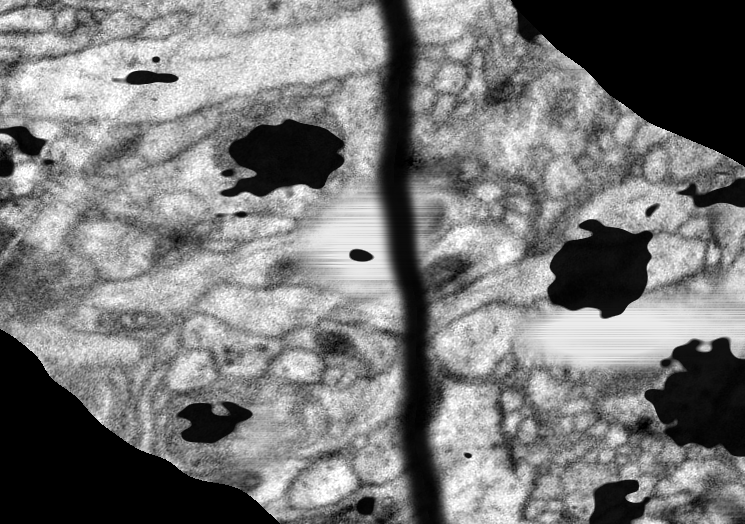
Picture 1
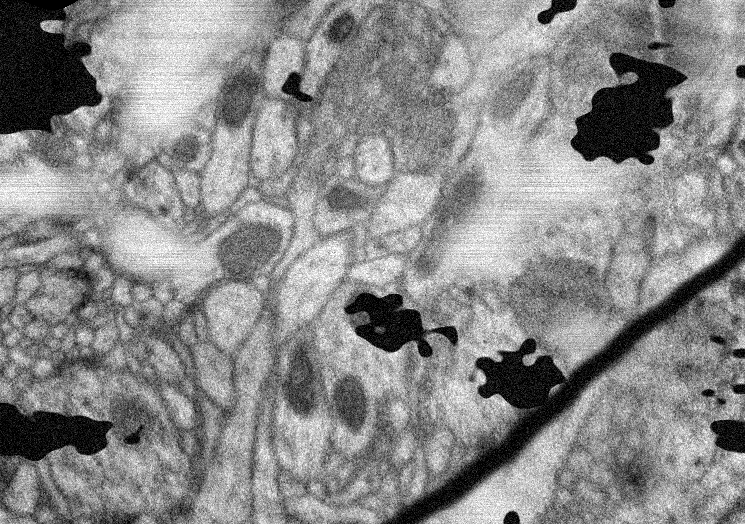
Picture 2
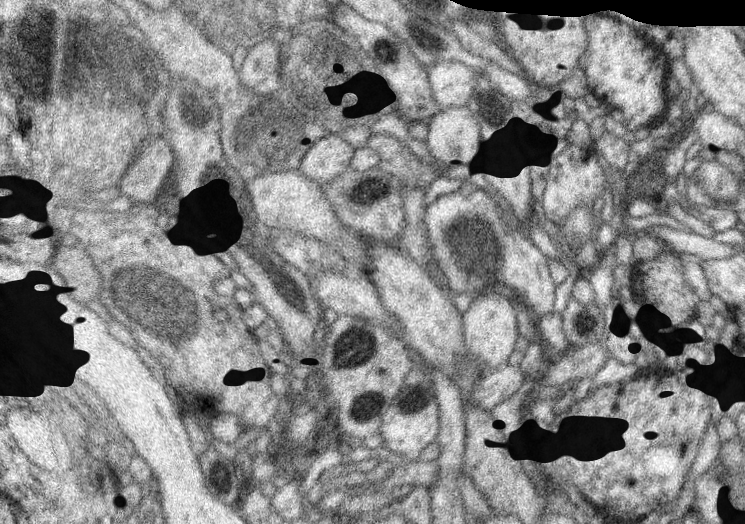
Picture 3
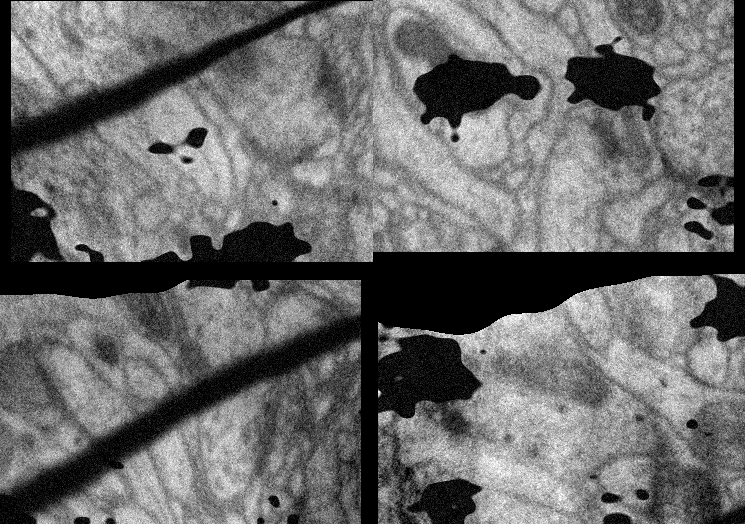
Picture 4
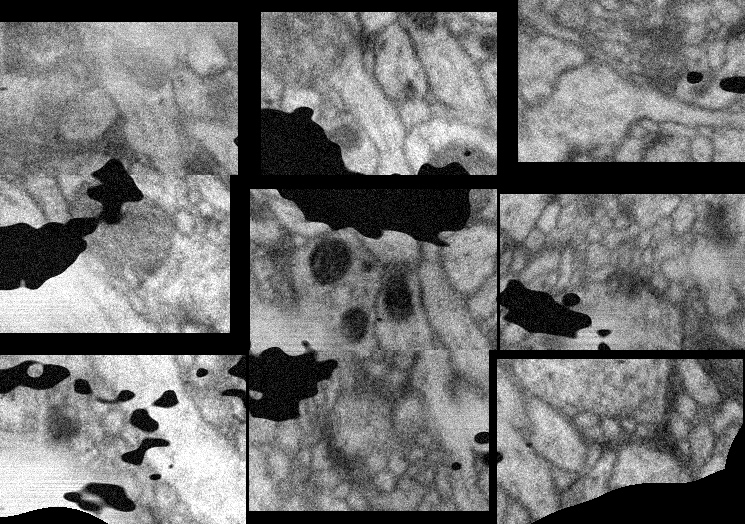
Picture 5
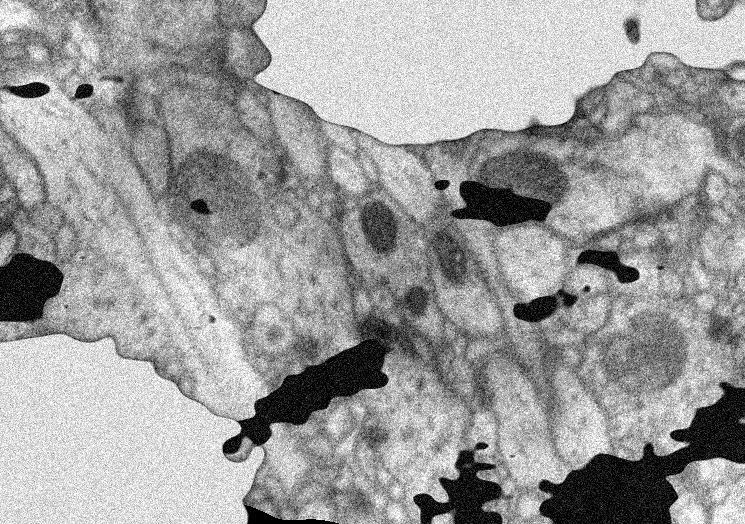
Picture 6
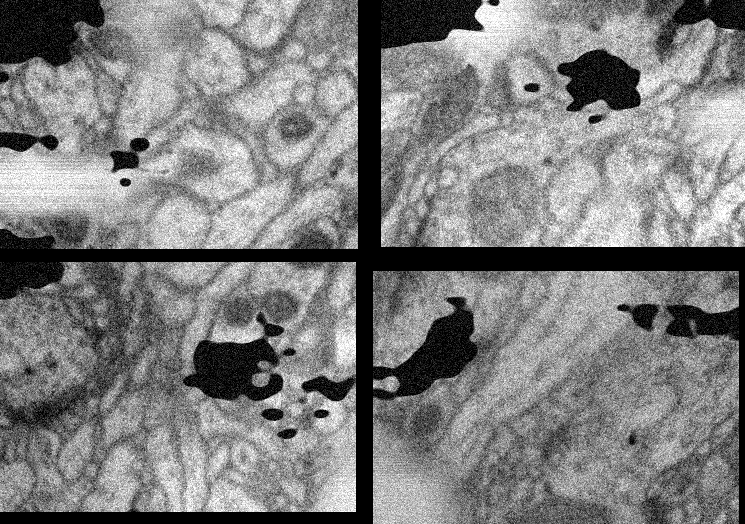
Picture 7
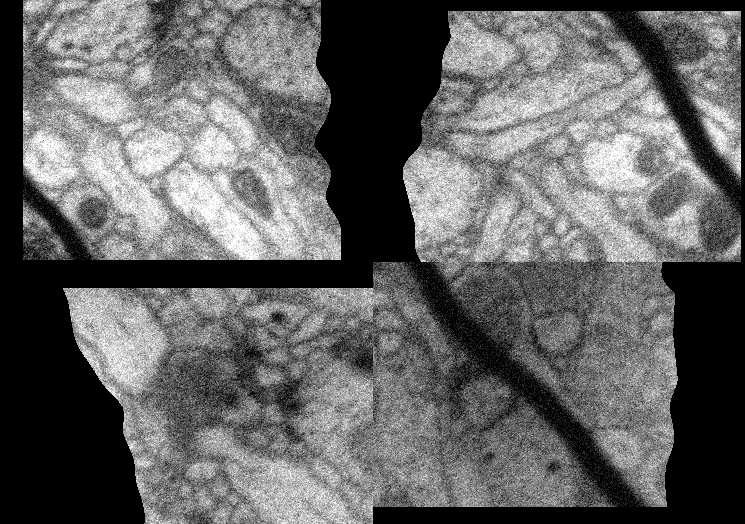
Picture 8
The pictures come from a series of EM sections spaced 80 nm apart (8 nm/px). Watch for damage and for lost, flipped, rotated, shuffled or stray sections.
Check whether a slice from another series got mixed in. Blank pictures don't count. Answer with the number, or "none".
none

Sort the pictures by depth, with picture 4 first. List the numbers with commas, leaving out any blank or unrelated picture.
4, 8, 7, 3, 2, 5, 1, 6

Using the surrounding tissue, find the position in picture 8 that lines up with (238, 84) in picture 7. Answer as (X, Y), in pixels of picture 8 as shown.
(139, 169)

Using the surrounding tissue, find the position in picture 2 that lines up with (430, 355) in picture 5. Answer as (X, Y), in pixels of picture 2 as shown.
(270, 485)

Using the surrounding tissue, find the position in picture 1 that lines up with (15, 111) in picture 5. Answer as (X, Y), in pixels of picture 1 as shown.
(61, 216)

